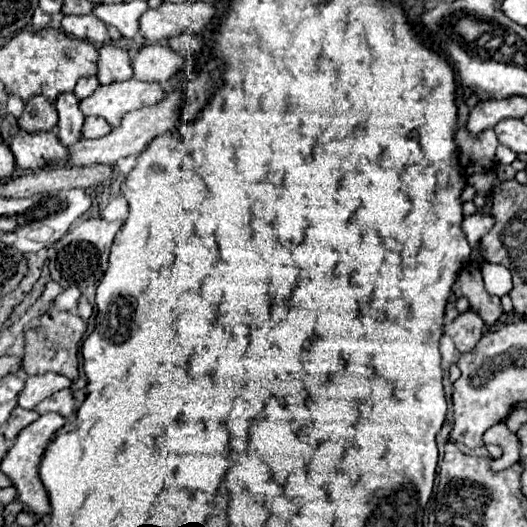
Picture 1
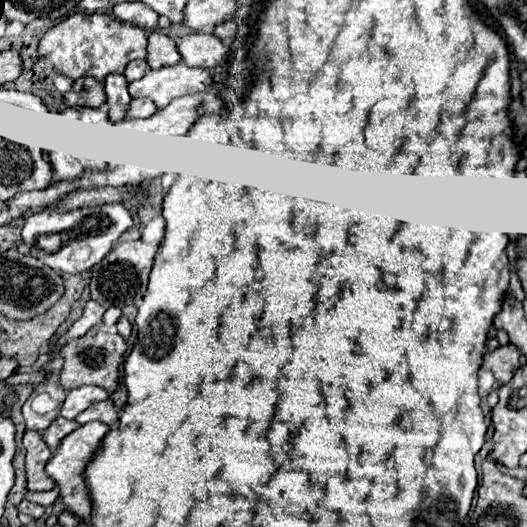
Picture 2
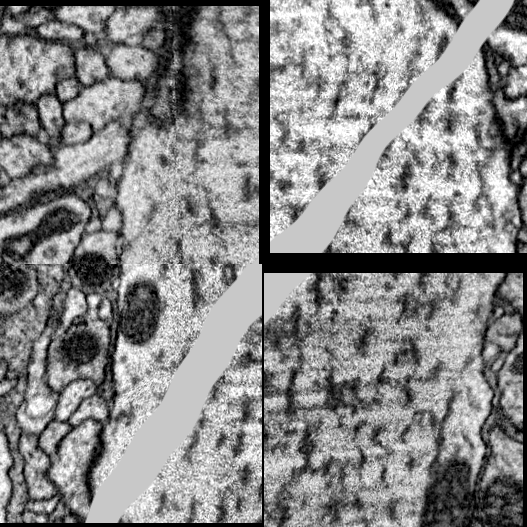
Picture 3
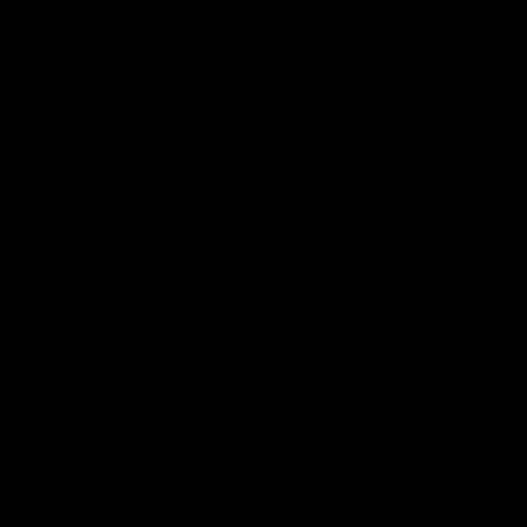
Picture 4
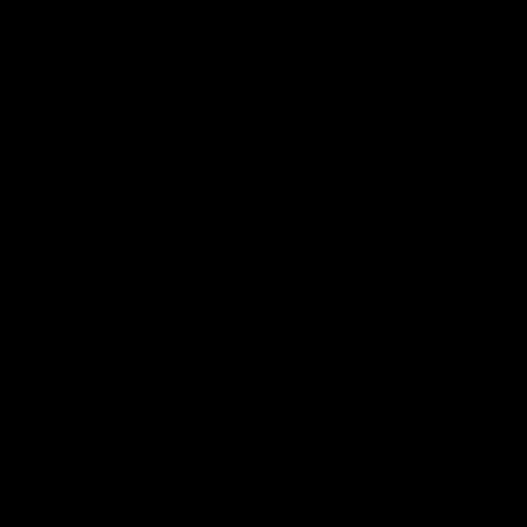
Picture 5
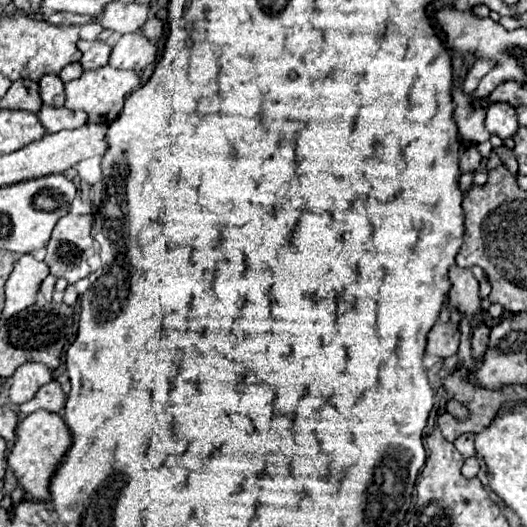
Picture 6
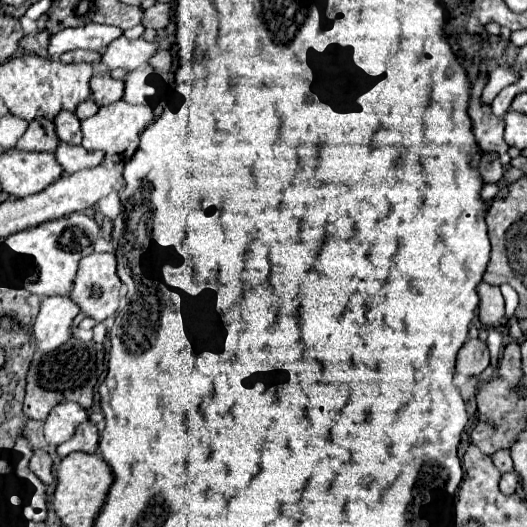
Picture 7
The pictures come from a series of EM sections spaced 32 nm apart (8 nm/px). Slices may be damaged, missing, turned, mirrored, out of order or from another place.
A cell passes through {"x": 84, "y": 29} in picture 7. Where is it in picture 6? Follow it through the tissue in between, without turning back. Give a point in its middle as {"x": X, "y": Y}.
{"x": 82, "y": 0}

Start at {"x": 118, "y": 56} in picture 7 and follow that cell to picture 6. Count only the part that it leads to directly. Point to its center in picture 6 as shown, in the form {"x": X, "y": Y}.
{"x": 122, "y": 17}

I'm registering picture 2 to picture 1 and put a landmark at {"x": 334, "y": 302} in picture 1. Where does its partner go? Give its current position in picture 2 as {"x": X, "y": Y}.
{"x": 375, "y": 317}

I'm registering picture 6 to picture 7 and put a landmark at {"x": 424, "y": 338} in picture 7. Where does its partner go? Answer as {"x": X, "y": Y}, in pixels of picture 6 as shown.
{"x": 395, "y": 319}

